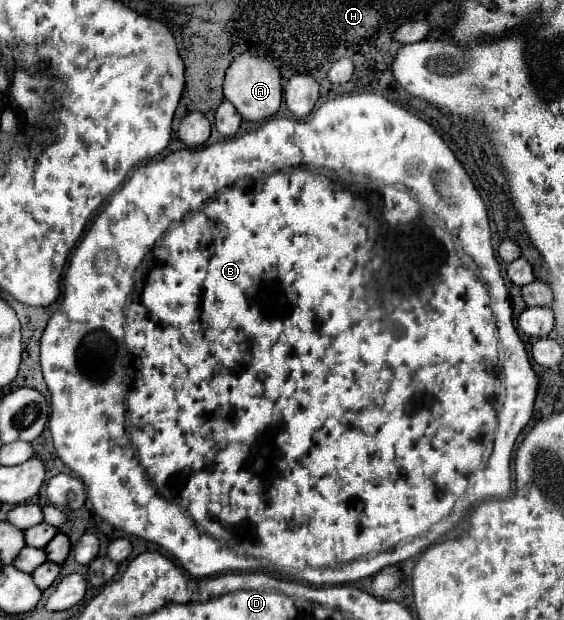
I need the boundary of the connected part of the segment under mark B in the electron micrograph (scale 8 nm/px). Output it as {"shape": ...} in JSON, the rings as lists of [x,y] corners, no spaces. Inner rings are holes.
{"shape":[[[326,78],[326,85],[320,85],[320,97],[319,97],[319,99],[318,99],[318,101],[317,101],[317,102],[316,102],[316,105],[315,105],[315,107],[314,107],[314,110],[313,110],[313,112],[312,112],[312,113],[311,113],[311,114],[310,114],[310,115],[308,115],[308,119],[302,119],[302,121],[296,121],[296,119],[286,119],[286,117],[272,117],[272,119],[268,119],[268,121],[266,121],[266,123],[264,123],[264,125],[262,125],[262,127],[260,127],[260,129],[256,129],[256,131],[250,131],[250,133],[244,133],[244,135],[242,135],[242,137],[234,137],[234,139],[226,139],[226,141],[218,141],[218,143],[212,143],[212,145],[204,145],[204,147],[198,147],[198,149],[180,149],[180,151],[174,151],[174,153],[170,153],[170,155],[168,155],[168,157],[164,157],[164,159],[162,159],[162,161],[152,161],[152,163],[146,163],[146,165],[142,165],[142,167],[138,167],[138,169],[136,169],[136,171],[134,171],[134,175],[132,175],[132,177],[130,177],[130,179],[128,179],[128,181],[126,181],[126,183],[124,183],[124,185],[122,185],[122,187],[120,187],[120,191],[116,191],[116,193],[114,193],[114,195],[112,195],[112,199],[110,199],[110,203],[108,203],[108,205],[106,205],[106,207],[104,207],[104,211],[102,211],[102,213],[100,213],[100,215],[98,215],[98,217],[96,217],[96,221],[94,221],[94,223],[92,223],[92,227],[90,227],[90,231],[88,231],[88,233],[86,233],[86,234],[85,234],[85,235],[84,235],[84,237],[83,237],[83,239],[82,239],[82,240],[81,240],[81,241],[80,241],[80,245],[78,245],[78,247],[76,247],[76,248],[75,248],[75,249],[74,249],[74,252],[73,252],[73,253],[72,253],[72,254],[71,254],[71,257],[70,257],[70,263],[68,263],[68,271],[66,271],[66,277],[64,277],[64,291],[62,291],[62,303],[60,303],[60,307],[58,307],[58,309],[56,309],[56,311],[54,311],[54,313],[52,313],[52,317],[50,317],[50,319],[48,319],[48,325],[46,325],[46,329],[44,329],[44,335],[42,335],[42,339],[40,339],[40,365],[42,365],[42,373],[44,373],[44,381],[46,381],[46,385],[48,385],[48,391],[50,391],[50,409],[52,409],[52,411],[50,411],[50,421],[48,421],[48,427],[50,427],[50,433],[52,433],[52,439],[54,439],[54,445],[56,445],[56,453],[58,453],[58,457],[60,457],[60,459],[62,459],[62,463],[64,463],[64,465],[66,465],[66,467],[70,467],[70,469],[72,469],[72,471],[74,471],[74,473],[78,473],[78,477],[80,477],[80,479],[82,479],[82,481],[84,481],[84,485],[86,485],[86,493],[88,493],[88,499],[90,499],[90,503],[92,503],[92,507],[94,507],[94,511],[96,511],[96,513],[98,513],[98,515],[100,515],[100,517],[102,517],[102,519],[104,519],[104,521],[108,521],[108,523],[110,523],[110,525],[112,525],[112,527],[116,527],[116,529],[120,529],[120,531],[124,531],[124,533],[128,533],[128,535],[136,535],[136,537],[142,537],[142,539],[146,539],[146,541],[152,541],[152,543],[156,543],[156,545],[158,545],[158,546],[159,546],[159,548],[161,548],[161,549],[164,549],[164,551],[165,551],[165,552],[167,552],[167,553],[169,553],[169,554],[170,554],[170,556],[171,556],[171,557],[173,557],[173,558],[174,558],[174,559],[178,559],[178,561],[180,561],[180,565],[182,565],[182,567],[184,567],[184,569],[186,569],[186,571],[188,571],[188,573],[190,573],[190,575],[194,575],[194,577],[200,577],[200,579],[202,579],[202,577],[210,577],[210,575],[220,575],[220,573],[228,573],[228,571],[234,571],[234,573],[236,573],[236,571],[261,571],[261,572],[264,572],[264,573],[266,573],[266,574],[269,574],[269,575],[271,575],[271,574],[272,574],[272,575],[274,575],[274,576],[275,576],[275,577],[277,577],[277,578],[280,578],[280,577],[281,577],[281,578],[288,578],[288,579],[289,579],[289,580],[292,580],[292,581],[299,581],[299,582],[303,582],[303,581],[305,581],[305,582],[307,582],[307,583],[310,583],[310,584],[312,584],[312,585],[326,585],[326,583],[334,583],[334,585],[340,585],[340,583],[350,583],[350,581],[356,581],[356,579],[362,579],[362,577],[368,577],[368,575],[374,575],[374,573],[376,573],[376,571],[380,571],[380,569],[382,569],[382,567],[386,567],[386,565],[392,565],[392,563],[400,563],[400,561],[404,561],[404,559],[408,559],[408,557],[414,557],[414,555],[418,555],[418,553],[420,553],[420,551],[424,551],[424,549],[426,549],[426,547],[428,547],[428,545],[433,545],[433,544],[435,544],[435,543],[436,543],[436,542],[440,542],[440,541],[443,541],[443,540],[444,540],[444,539],[445,539],[445,536],[446,536],[446,533],[448,533],[448,531],[452,531],[452,530],[455,530],[455,529],[456,529],[456,528],[458,528],[458,527],[459,527],[459,526],[460,526],[460,525],[461,525],[461,524],[462,524],[462,521],[463,521],[463,519],[464,519],[464,516],[465,516],[465,514],[466,514],[466,512],[467,512],[467,511],[468,511],[468,509],[469,509],[469,508],[470,508],[470,507],[471,507],[471,508],[472,508],[472,507],[474,507],[474,506],[475,506],[475,505],[476,505],[476,504],[477,504],[477,503],[479,503],[479,502],[480,502],[480,501],[482,501],[482,499],[488,499],[488,497],[504,497],[504,495],[508,495],[508,491],[510,491],[510,453],[512,453],[512,447],[514,447],[514,443],[516,443],[516,439],[518,439],[518,435],[520,435],[520,431],[522,431],[522,429],[524,429],[524,425],[526,425],[526,423],[528,423],[528,421],[530,421],[530,417],[532,417],[532,409],[534,409],[534,397],[536,397],[536,387],[538,387],[538,379],[536,379],[536,373],[534,373],[534,369],[532,369],[532,365],[530,365],[530,359],[528,359],[528,355],[526,355],[526,351],[524,351],[524,345],[522,345],[522,341],[520,341],[520,337],[518,337],[518,333],[516,333],[516,329],[514,329],[514,323],[512,323],[512,303],[510,303],[510,299],[508,299],[508,289],[506,289],[506,285],[504,285],[504,279],[502,279],[502,273],[500,273],[500,265],[499,265],[499,263],[498,263],[498,261],[497,261],[497,259],[496,259],[496,256],[495,256],[495,254],[494,254],[494,248],[493,248],[493,246],[492,246],[492,243],[491,243],[491,230],[490,230],[490,225],[489,225],[489,220],[488,220],[488,215],[486,215],[486,207],[484,207],[484,203],[482,203],[482,197],[480,197],[480,195],[478,195],[478,191],[476,191],[476,189],[474,189],[474,185],[472,185],[472,181],[470,181],[470,177],[468,177],[468,173],[466,173],[466,171],[464,171],[464,167],[462,167],[462,165],[460,165],[460,163],[458,163],[458,159],[456,159],[456,157],[454,157],[454,153],[452,153],[452,151],[450,151],[450,149],[448,149],[448,145],[446,145],[446,143],[444,143],[444,141],[442,141],[442,137],[440,137],[440,135],[438,135],[438,133],[436,133],[436,131],[434,131],[434,129],[432,129],[432,127],[430,127],[430,125],[428,125],[428,123],[426,123],[426,121],[422,121],[422,119],[418,119],[418,117],[414,117],[414,115],[412,115],[412,113],[408,113],[408,111],[406,111],[406,109],[404,109],[404,107],[400,107],[400,105],[394,105],[394,103],[390,103],[390,101],[388,101],[388,99],[386,99],[386,97],[382,97],[382,95],[376,95],[376,93],[362,93],[362,92],[359,92],[359,93],[358,93],[358,95],[357,95],[357,93],[356,93],[356,94],[354,94],[354,93],[350,93],[350,94],[347,94],[347,95],[344,95],[344,96],[341,96],[341,97],[337,97],[337,96],[335,96],[335,97],[334,97],[334,98],[331,98],[331,97],[330,97],[330,96],[329,96],[329,94],[328,94],[328,92],[330,92],[330,91],[329,91],[329,90],[330,90],[330,89],[331,89],[331,88],[332,88],[332,85],[331,85],[331,83],[330,83],[330,82],[328,82],[328,81],[327,81],[327,78]],[[486,443],[493,443],[493,448],[492,448],[492,450],[490,450],[490,449],[489,449],[489,448],[488,448],[488,450],[487,450],[487,449],[486,449]],[[264,477],[272,477],[272,483],[270,483],[270,485],[260,485],[260,479],[264,479]],[[424,531],[428,531],[428,535],[422,535],[422,537],[418,537],[418,539],[414,539],[414,541],[410,541],[410,543],[406,543],[406,545],[404,545],[404,547],[402,547],[402,545],[398,545],[398,547],[394,547],[394,545],[396,545],[396,543],[398,543],[398,541],[402,541],[402,539],[410,539],[410,537],[416,537],[416,535],[420,535],[420,533],[424,533]]]}

